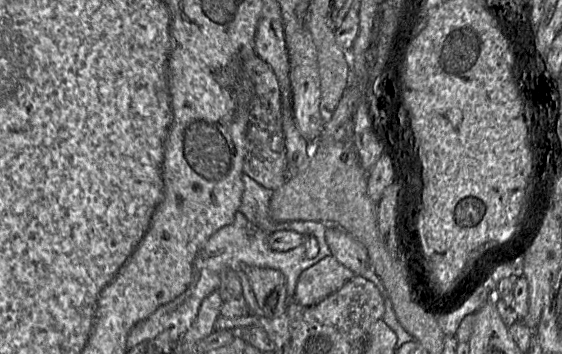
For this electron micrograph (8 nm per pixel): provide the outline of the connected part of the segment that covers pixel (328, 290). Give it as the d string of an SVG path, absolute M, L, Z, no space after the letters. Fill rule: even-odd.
M332 255L324 257L300 274L293 301L302 306L314 306L341 289L354 276L353 271Z

